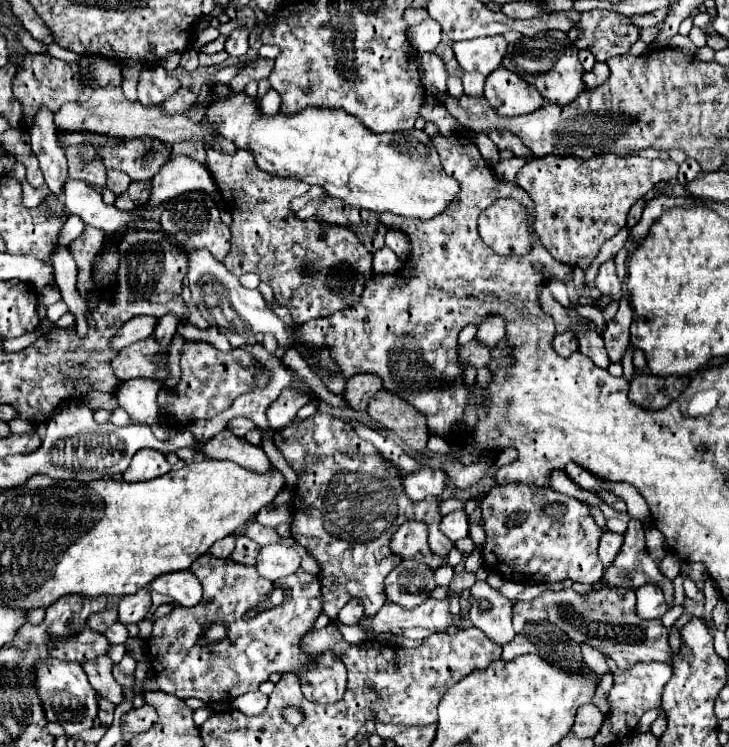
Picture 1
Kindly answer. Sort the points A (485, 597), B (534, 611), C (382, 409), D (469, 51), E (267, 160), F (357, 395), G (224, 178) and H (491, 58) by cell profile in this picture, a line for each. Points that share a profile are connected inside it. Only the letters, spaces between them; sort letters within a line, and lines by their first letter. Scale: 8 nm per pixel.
A
B
C
D H
E
F
G

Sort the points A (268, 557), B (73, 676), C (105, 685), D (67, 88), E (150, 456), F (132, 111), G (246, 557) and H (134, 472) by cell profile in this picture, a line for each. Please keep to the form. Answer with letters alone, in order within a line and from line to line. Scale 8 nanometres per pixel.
A
B
C
D
E H
F
G

